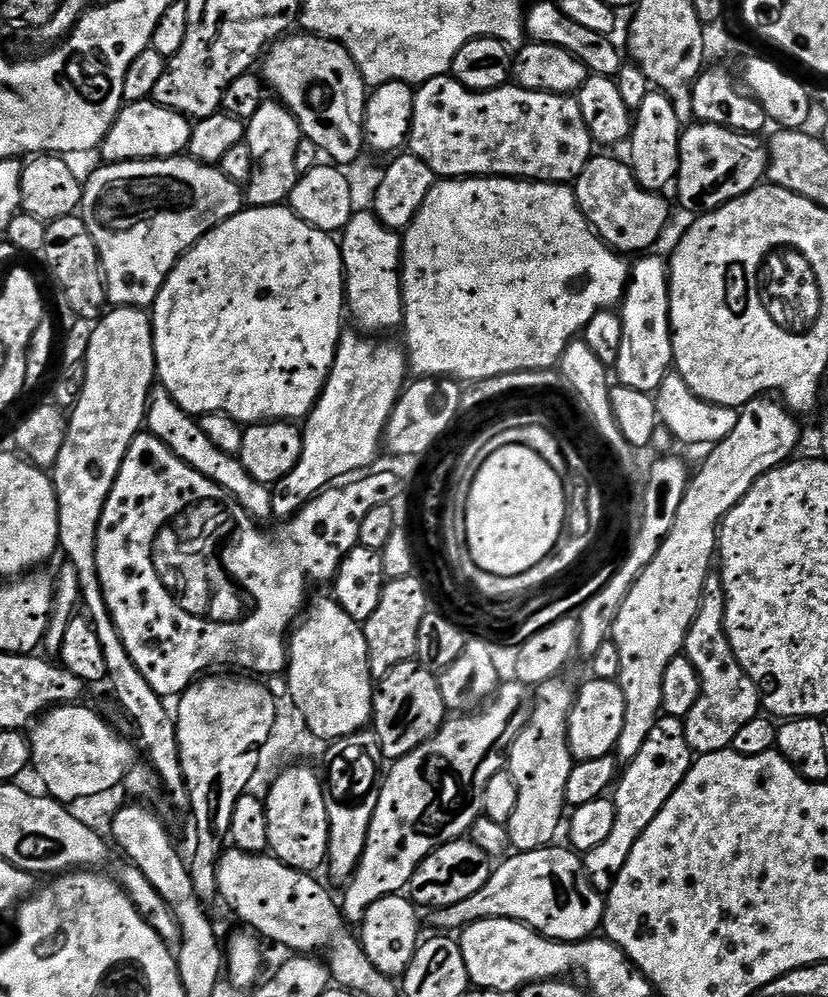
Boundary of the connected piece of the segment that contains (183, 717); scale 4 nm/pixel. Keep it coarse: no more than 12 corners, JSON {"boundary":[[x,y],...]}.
{"boundary":[[193,681],[174,710],[196,836],[195,896],[219,899],[234,806],[277,699],[261,681]]}

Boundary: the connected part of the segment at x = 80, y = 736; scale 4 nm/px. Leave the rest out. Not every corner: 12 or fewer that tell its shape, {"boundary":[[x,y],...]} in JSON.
{"boundary":[[83,703],[30,728],[31,767],[54,800],[124,783],[132,748]]}

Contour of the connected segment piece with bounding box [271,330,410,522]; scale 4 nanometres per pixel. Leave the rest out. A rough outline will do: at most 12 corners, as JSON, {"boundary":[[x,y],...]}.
{"boundary":[[341,335],[303,421],[298,466],[271,485],[292,519],[382,452],[410,376],[399,343]]}

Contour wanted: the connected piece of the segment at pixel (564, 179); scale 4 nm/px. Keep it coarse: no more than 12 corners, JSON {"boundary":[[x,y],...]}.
{"boundary":[[452,77],[415,89],[407,147],[437,178],[571,185],[575,95]]}

